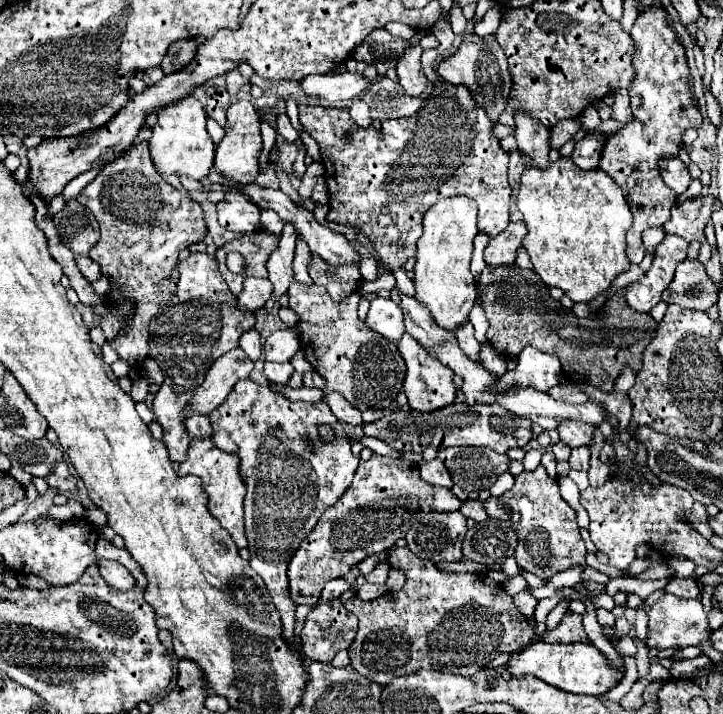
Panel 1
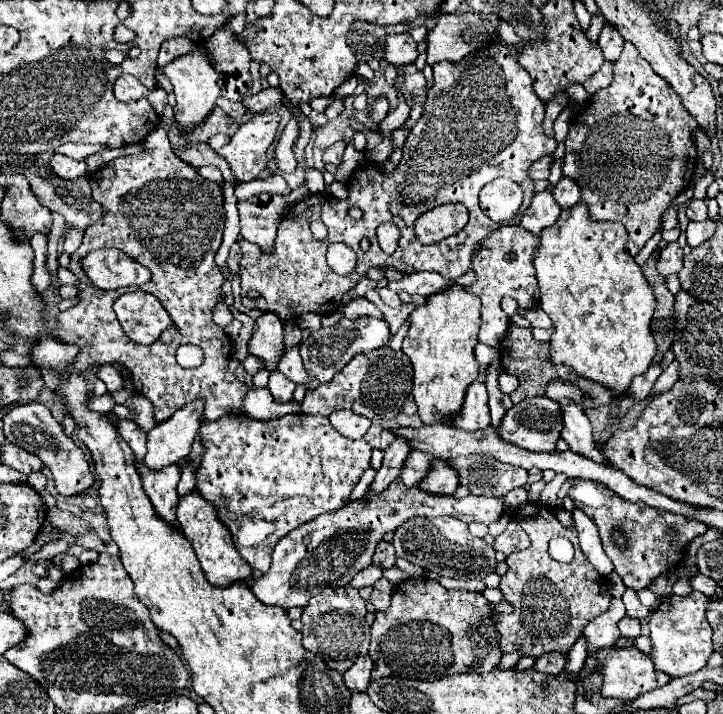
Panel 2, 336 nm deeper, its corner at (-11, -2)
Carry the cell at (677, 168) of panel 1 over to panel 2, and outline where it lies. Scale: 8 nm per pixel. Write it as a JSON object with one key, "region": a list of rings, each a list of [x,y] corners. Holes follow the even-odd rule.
{"region":[[[691,198],[689,206],[687,206],[687,218],[689,220],[707,220],[707,202],[705,200],[697,200],[697,198]]]}

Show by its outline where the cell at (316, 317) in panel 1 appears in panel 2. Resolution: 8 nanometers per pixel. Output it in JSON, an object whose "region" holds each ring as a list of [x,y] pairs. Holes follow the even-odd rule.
{"region":[[[387,346],[367,352],[367,354],[357,354],[343,370],[335,374],[335,378],[327,384],[321,384],[313,390],[305,392],[305,398],[301,402],[303,414],[321,414],[329,416],[335,410],[353,410],[355,414],[367,416],[371,422],[385,422],[393,420],[401,408],[407,396],[411,394],[411,384],[413,384],[413,368],[407,356],[399,350],[389,350]]]}

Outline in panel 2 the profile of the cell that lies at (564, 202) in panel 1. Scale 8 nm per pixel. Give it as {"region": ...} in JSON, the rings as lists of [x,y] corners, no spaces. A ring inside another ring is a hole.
{"region":[[[579,202],[575,208],[561,210],[559,220],[553,226],[543,228],[533,256],[541,290],[541,310],[545,310],[555,324],[555,334],[551,336],[551,360],[569,364],[579,376],[615,390],[619,398],[629,390],[633,376],[643,374],[649,368],[657,352],[649,328],[655,296],[635,258],[625,252],[625,244],[627,230],[623,224],[593,220],[589,208]]]}

